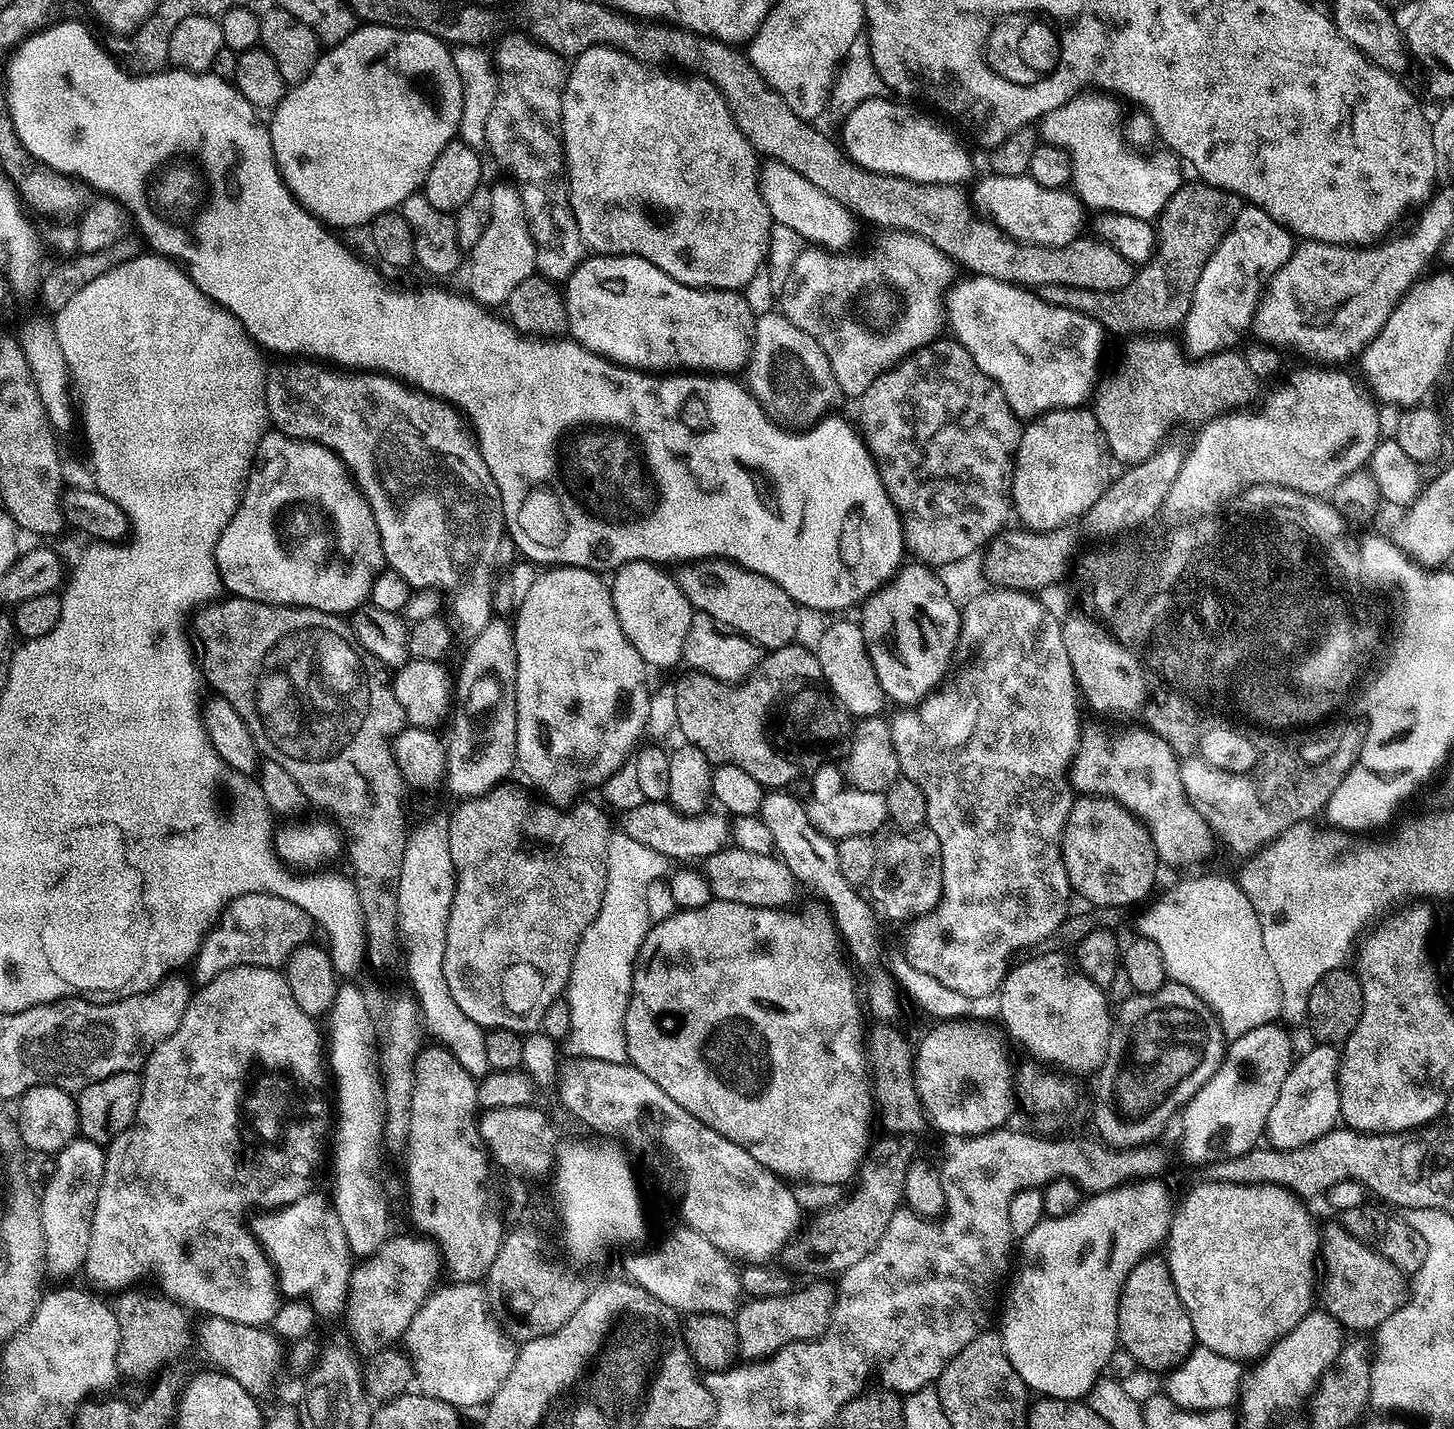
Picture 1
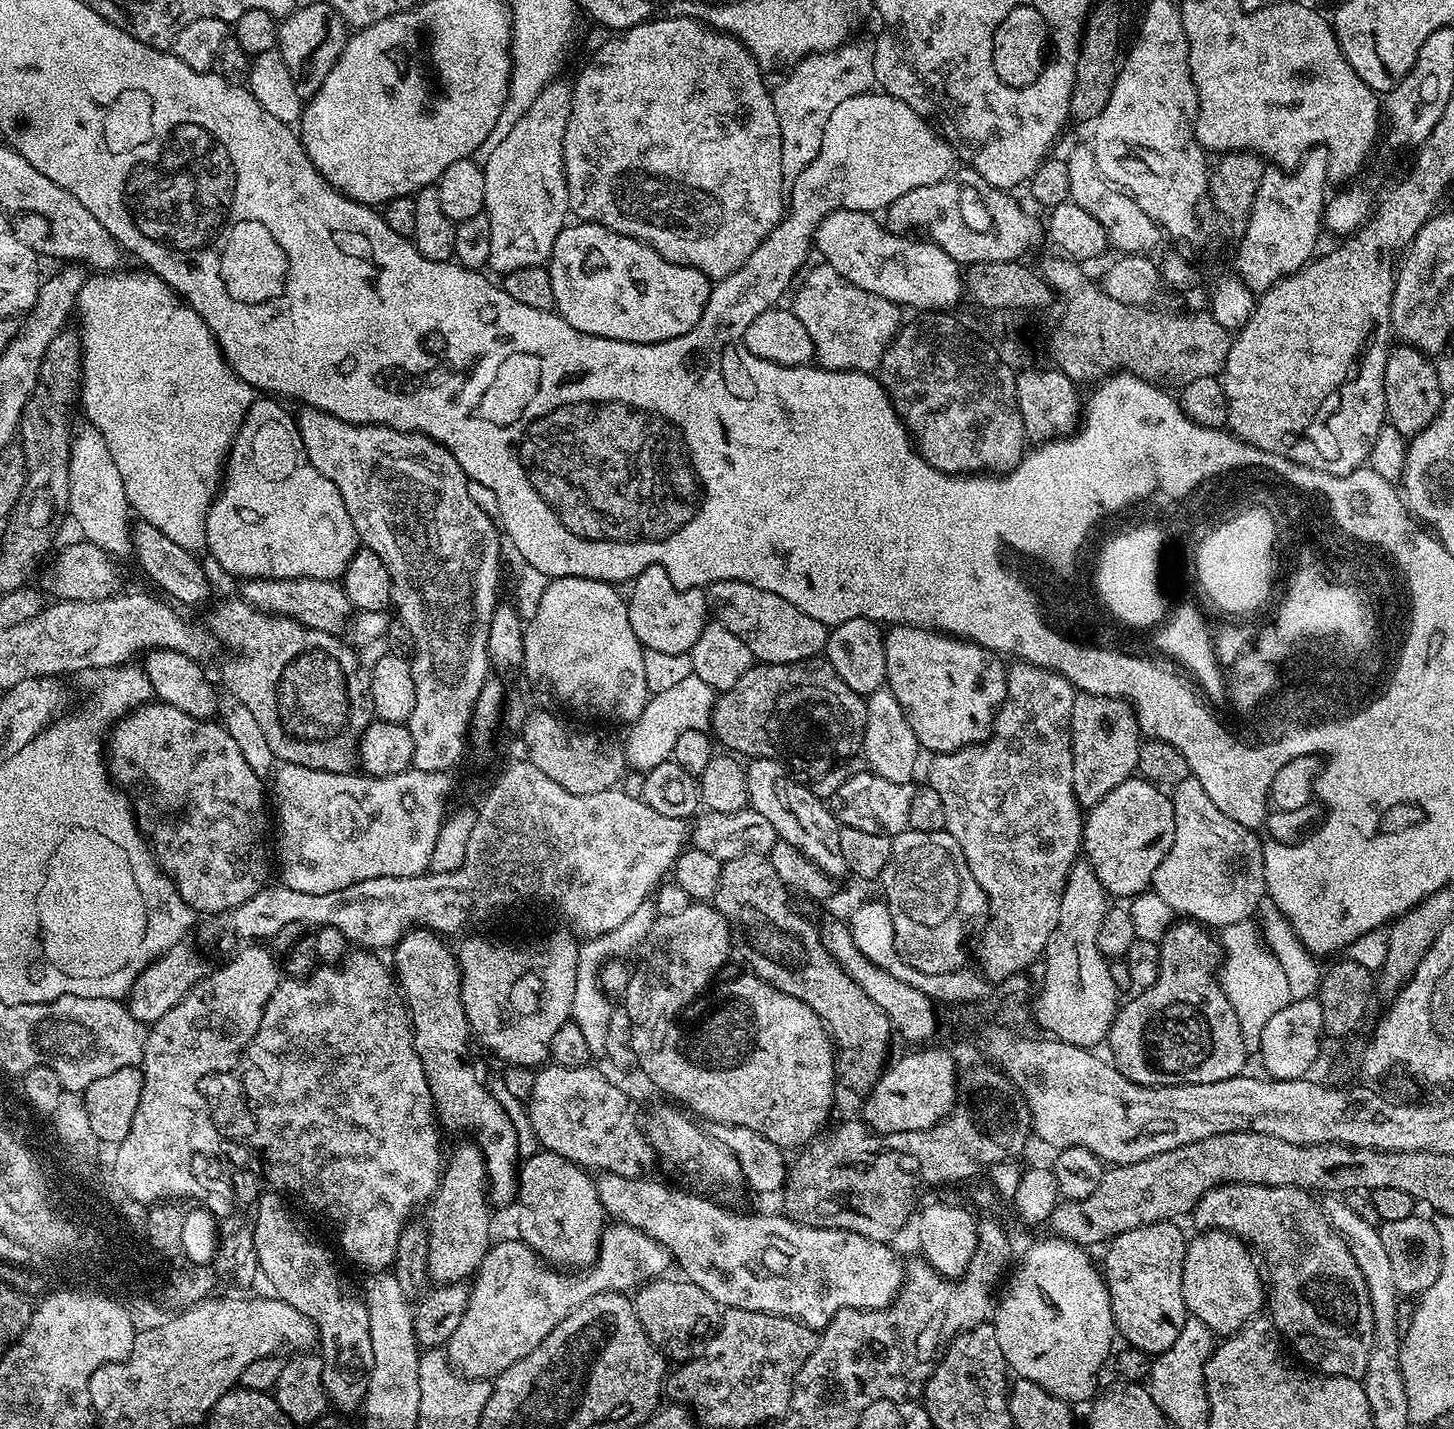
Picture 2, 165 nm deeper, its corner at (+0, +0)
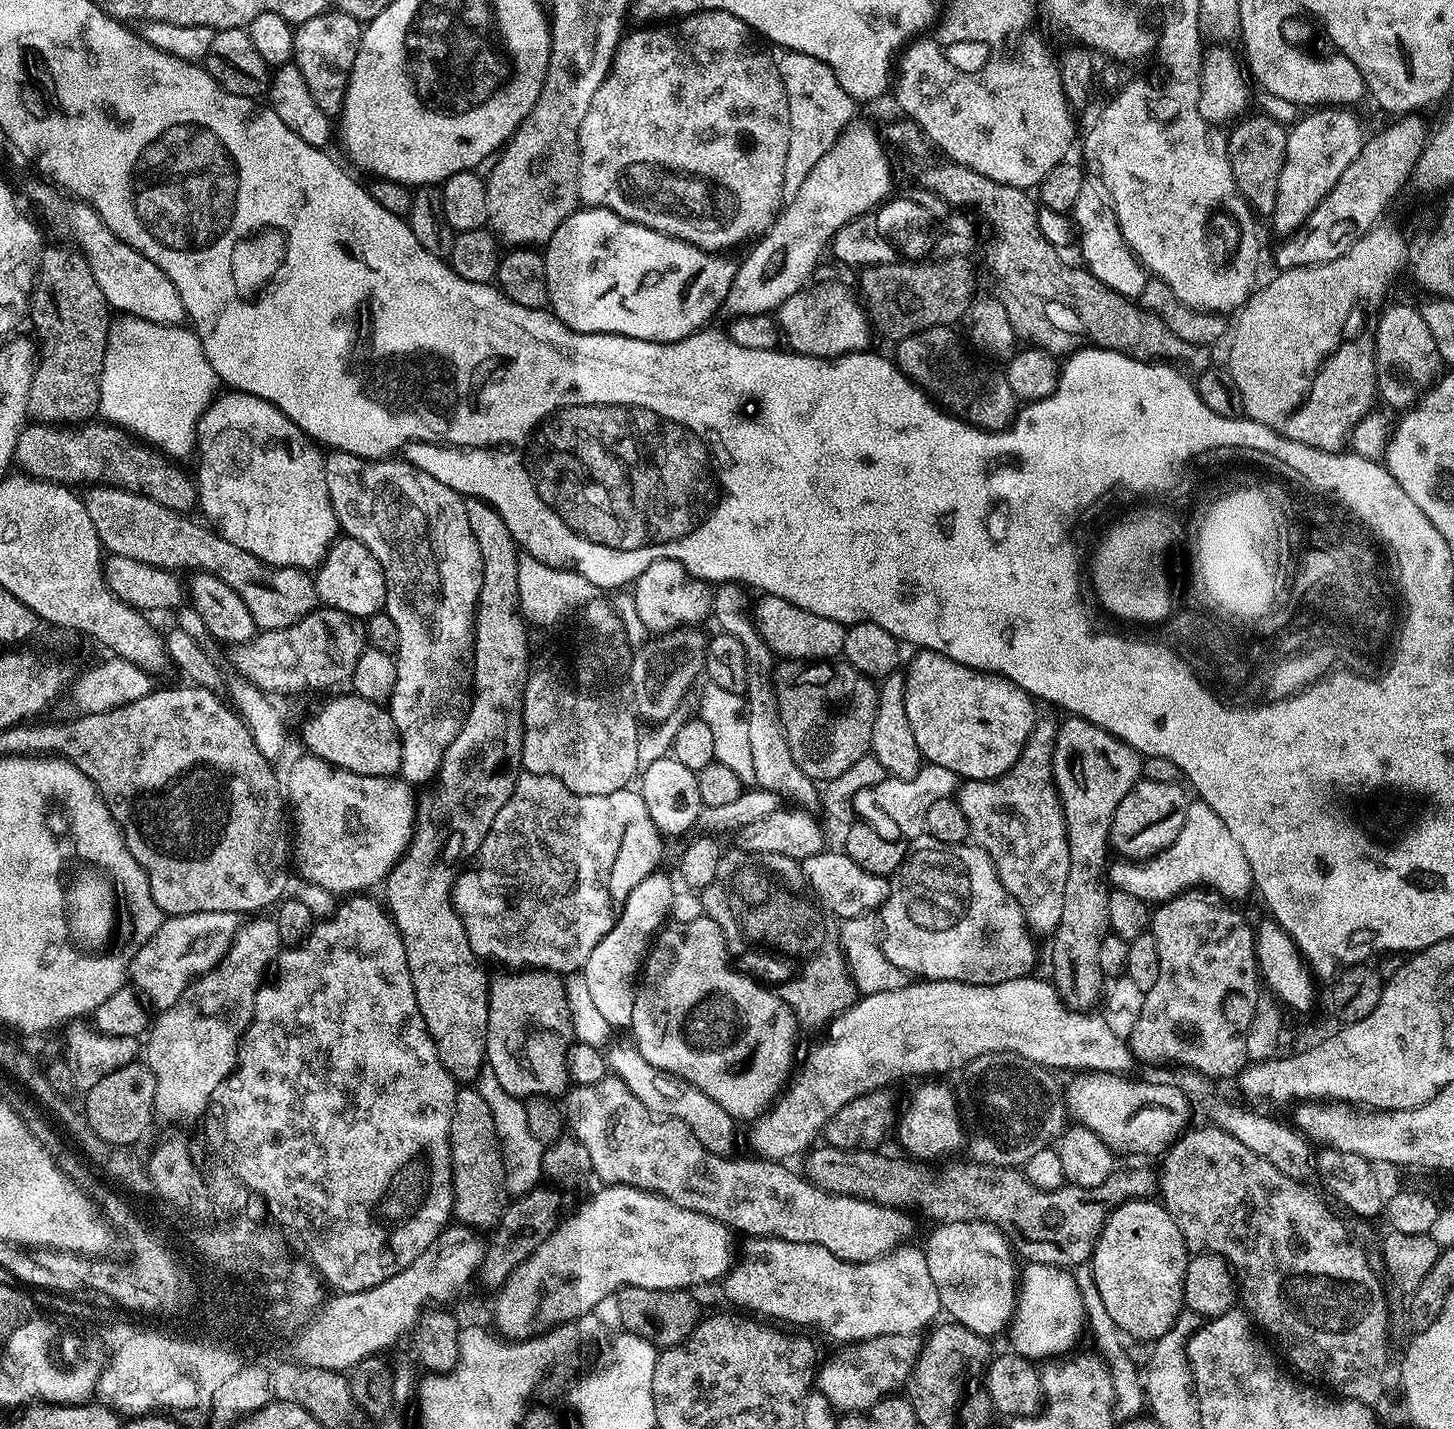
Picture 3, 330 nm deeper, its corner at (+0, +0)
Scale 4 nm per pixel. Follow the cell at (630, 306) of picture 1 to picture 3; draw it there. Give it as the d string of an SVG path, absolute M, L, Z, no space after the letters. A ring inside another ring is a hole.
M581 207L579 210L570 213L563 222L554 230L554 234L546 247L543 249L544 269L546 270L546 286L548 287L548 302L551 311L561 322L575 332L609 332L612 336L629 336L639 340L649 340L659 344L673 344L676 340L685 340L694 332L699 332L705 327L704 324L716 311L722 308L727 298L727 292L734 282L737 261L727 260L727 255L713 254L711 251L699 248L693 244L687 244L673 236L662 234L658 230L650 230L641 224L630 222L618 214L614 214L605 208Z

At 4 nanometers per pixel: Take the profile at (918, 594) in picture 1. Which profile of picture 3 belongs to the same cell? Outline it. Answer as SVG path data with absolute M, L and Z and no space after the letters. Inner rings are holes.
M920 650L915 654L917 656L909 662L908 668L906 664L904 689L906 690L906 718L910 718L910 730L914 730L914 742L918 742L918 750L920 751L921 757L927 763L946 766L946 770L950 770L957 778L963 778L964 780L997 780L1000 776L1005 776L1018 762L1022 750L1032 734L1032 728L1038 719L1038 713L1036 713L1035 708L1037 705L1034 703L1033 697L1003 677L986 672L978 672L974 668L968 668L964 664L954 662L948 656L927 650Z

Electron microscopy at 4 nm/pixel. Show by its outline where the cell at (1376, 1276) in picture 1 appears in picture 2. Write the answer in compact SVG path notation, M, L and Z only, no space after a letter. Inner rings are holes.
M1220 1184L1211 1188L1191 1209L1197 1229L1227 1230L1254 1249L1266 1277L1266 1312L1279 1335L1296 1350L1295 1355L1316 1365L1325 1375L1361 1379L1373 1346L1374 1322L1370 1294L1362 1271L1352 1257L1348 1241L1333 1228L1311 1191L1265 1184Z

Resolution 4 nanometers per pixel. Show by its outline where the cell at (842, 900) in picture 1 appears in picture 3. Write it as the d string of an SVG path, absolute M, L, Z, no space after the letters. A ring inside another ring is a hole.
M724 582L712 593L711 615L720 623L721 633L738 638L746 654L746 690L742 693L746 705L745 720L750 742L750 756L753 759L755 787L769 788L777 797L796 796L800 788L813 787L814 781L794 762L790 754L788 739L780 721L780 707L776 697L777 657L766 646L756 629L756 621L750 611L749 593L739 583Z

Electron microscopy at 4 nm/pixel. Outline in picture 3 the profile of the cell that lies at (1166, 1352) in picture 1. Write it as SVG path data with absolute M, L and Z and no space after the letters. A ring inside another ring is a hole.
M1141 1198L1128 1200L1109 1214L1100 1237L1096 1239L1090 1265L1098 1293L1102 1296L1102 1306L1106 1306L1114 1322L1129 1336L1155 1342L1162 1338L1162 1334L1166 1334L1166 1330L1170 1330L1170 1326L1174 1326L1178 1314L1185 1307L1184 1275L1189 1259L1190 1253L1184 1244L1182 1230L1178 1230L1174 1218L1164 1209L1163 1203L1152 1198Z

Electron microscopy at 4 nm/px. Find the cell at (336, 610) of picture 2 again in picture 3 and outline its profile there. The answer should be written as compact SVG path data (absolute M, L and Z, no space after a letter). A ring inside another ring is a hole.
M92 486L87 491L82 496L86 514L90 514L90 522L94 522L94 530L98 530L101 545L111 555L134 558L155 568L192 568L209 572L235 590L238 598L246 602L246 610L250 610L250 618L254 618L257 629L266 632L294 626L316 611L316 581L305 569L265 564L254 554L242 550L242 546L234 546L234 542L211 527L203 528L188 520L192 518L187 515L170 510L138 492L111 486Z

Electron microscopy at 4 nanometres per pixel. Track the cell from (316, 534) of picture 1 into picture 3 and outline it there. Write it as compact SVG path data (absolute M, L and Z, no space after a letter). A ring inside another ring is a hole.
M228 390L225 393L225 396L217 395L213 399L196 424L196 448L198 456L200 452L200 469L194 472L194 483L198 493L199 511L204 511L213 520L211 523L214 525L215 531L225 536L230 542L234 542L234 546L242 546L242 550L254 554L265 564L274 564L277 568L315 569L323 561L324 555L328 553L333 540L338 536L336 515L332 509L330 494L326 490L325 453L317 447L311 436L306 435L282 409L277 408L269 400L263 400L249 392Z

